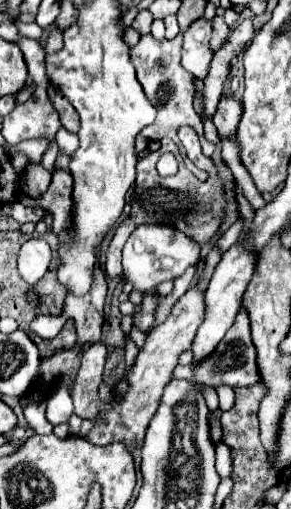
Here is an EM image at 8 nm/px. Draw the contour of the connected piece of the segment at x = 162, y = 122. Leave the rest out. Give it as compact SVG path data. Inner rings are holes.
M182 33L176 35L174 39L164 39L164 41L156 41L152 35L144 35L140 39L138 45L134 45L130 49L130 57L132 57L132 63L136 67L136 73L138 73L138 81L146 93L146 97L150 99L150 103L158 109L158 117L152 125L144 127L140 131L142 137L146 139L152 139L152 141L160 141L162 137L170 137L178 147L180 147L180 153L188 165L188 169L198 177L198 179L206 179L208 173L198 169L186 155L186 151L182 149L180 145L180 139L178 139L178 129L182 125L190 125L198 131L200 135L201 145L203 150L206 151L206 156L211 156L215 150L215 146L204 138L203 122L194 107L192 107L192 101L194 101L194 93L196 93L196 87L194 87L194 77L188 75L188 71L184 71L184 67L180 65L180 49L182 49Z

